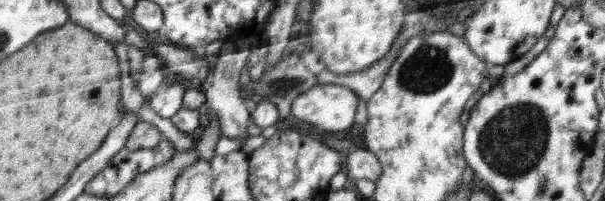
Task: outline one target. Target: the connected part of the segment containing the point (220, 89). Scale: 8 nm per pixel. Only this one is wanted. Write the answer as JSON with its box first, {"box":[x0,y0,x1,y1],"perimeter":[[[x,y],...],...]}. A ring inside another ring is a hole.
{"box":[200,50,251,148],"perimeter":[[[240,50],[232,52],[232,54],[222,54],[217,57],[217,63],[214,68],[209,70],[207,77],[201,83],[200,89],[205,94],[205,104],[216,113],[218,122],[220,123],[221,136],[226,138],[242,139],[241,148],[248,134],[248,121],[250,121],[251,113],[244,106],[242,97],[242,88],[240,87],[239,76],[242,68],[248,61],[251,52],[248,50]]]}

